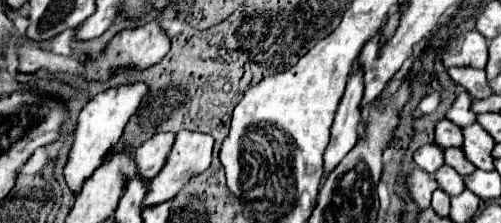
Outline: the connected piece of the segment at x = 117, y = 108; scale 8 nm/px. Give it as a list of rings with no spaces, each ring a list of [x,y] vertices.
[[[142,81],[110,87],[108,91],[102,91],[96,97],[92,97],[88,105],[80,111],[78,129],[74,133],[74,145],[68,155],[68,163],[64,167],[64,179],[74,193],[82,189],[82,183],[90,177],[90,173],[96,171],[96,167],[104,163],[106,155],[120,141],[126,121],[130,121],[130,117],[138,111],[138,105],[142,103],[142,95],[146,95],[146,83]]]

